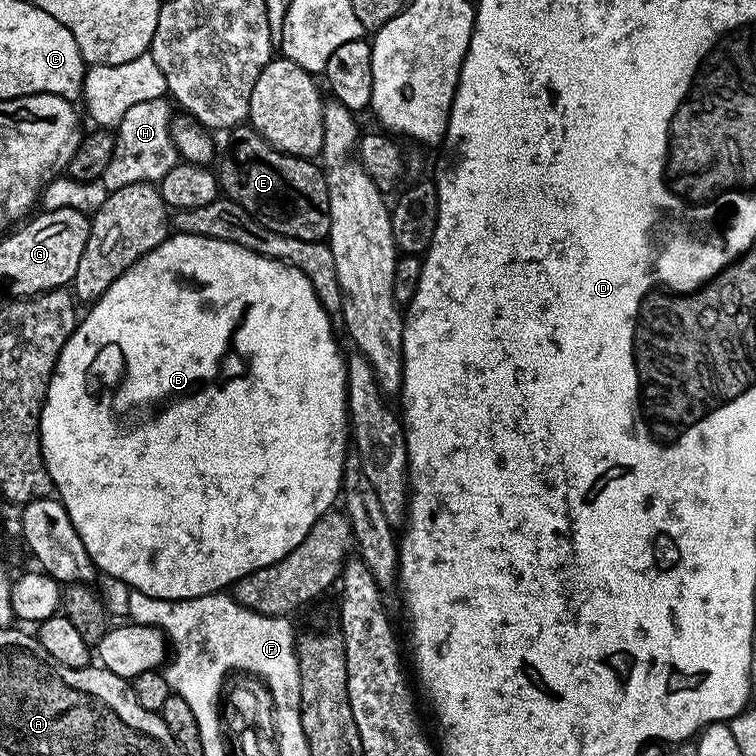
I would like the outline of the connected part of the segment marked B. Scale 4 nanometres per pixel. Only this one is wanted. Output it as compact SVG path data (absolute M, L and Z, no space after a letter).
M183 234L169 235L155 248L144 255L141 260L134 262L124 271L117 280L115 280L91 305L88 313L83 313L82 319L77 323L76 328L70 334L70 338L62 346L60 357L56 363L55 370L52 371L52 377L48 383L48 393L44 399L44 405L40 411L40 449L46 462L46 470L52 479L52 487L55 495L63 504L74 530L82 538L82 546L90 554L93 564L101 573L113 576L116 580L121 580L133 592L141 592L150 598L162 598L163 600L189 600L199 596L211 596L213 594L223 593L231 589L236 581L241 580L246 574L258 570L262 566L270 566L278 562L306 534L314 525L319 517L333 507L332 503L337 503L340 494L340 483L342 482L342 470L344 469L344 457L350 451L350 421L348 419L348 370L346 367L345 353L340 353L340 348L336 345L336 336L332 333L333 317L329 316L328 311L320 305L320 299L316 296L314 286L302 270L298 270L289 264L283 264L277 260L271 260L265 256L254 254L237 244L222 242L214 238L205 236L186 236Z

